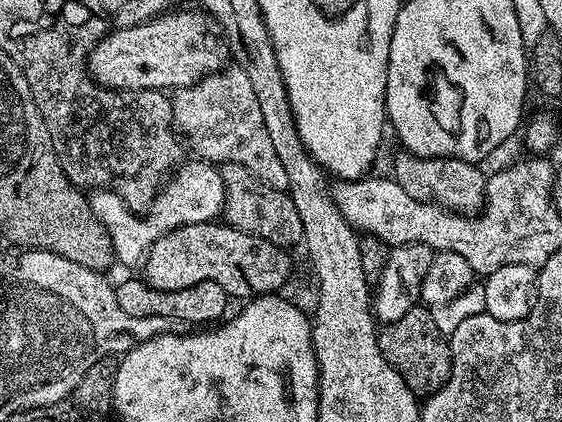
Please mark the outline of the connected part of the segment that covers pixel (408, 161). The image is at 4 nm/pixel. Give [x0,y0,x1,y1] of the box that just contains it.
[392,153,487,216]

